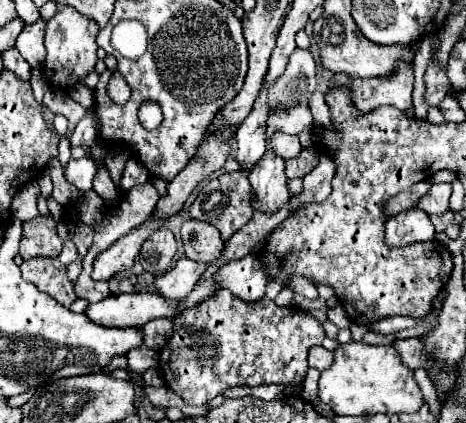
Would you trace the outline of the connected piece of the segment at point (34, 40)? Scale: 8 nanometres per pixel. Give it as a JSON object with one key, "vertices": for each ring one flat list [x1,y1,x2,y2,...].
{"vertices":[[40,18,38,22,24,26,24,30,20,32,20,36,16,40,16,48,30,62,32,68,42,68,44,58,46,58,44,26,46,26,46,22]]}

